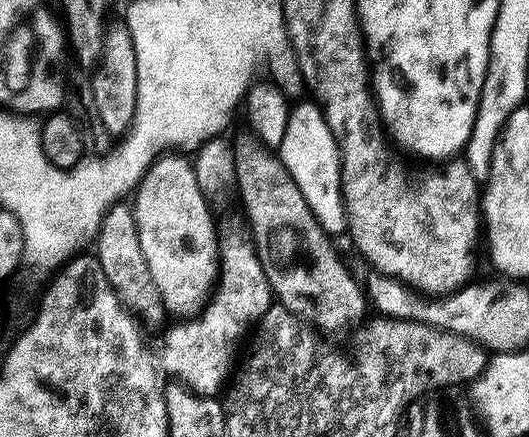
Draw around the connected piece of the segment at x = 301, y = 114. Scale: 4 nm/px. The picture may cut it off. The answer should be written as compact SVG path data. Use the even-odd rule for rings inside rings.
M312 103L292 105L279 159L291 174L295 186L299 186L303 198L307 198L307 206L311 206L321 229L337 238L347 228L345 202L341 199L341 149L338 137L334 136L325 120L322 105Z

